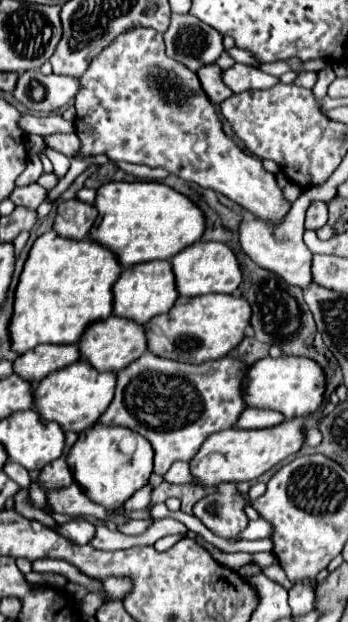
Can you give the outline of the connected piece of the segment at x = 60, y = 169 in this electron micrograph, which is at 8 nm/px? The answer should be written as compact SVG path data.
M47 147L44 151L44 154L49 158L49 160L53 164L53 171L55 174L57 174L59 180L65 176L67 173L70 164L71 164L71 159L64 154L53 150L52 148Z

